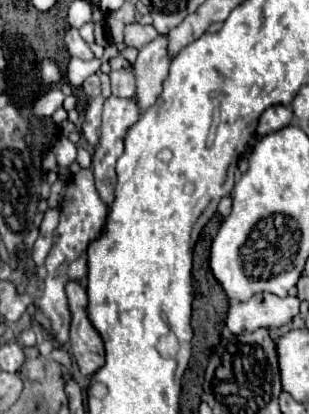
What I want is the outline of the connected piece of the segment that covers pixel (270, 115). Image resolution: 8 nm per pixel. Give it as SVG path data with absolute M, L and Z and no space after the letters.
M275 105L275 107L269 107L261 119L259 119L259 127L257 127L257 133L263 137L267 133L273 133L273 131L279 131L283 127L287 127L289 123L293 123L293 113L289 107L283 107L283 105Z

